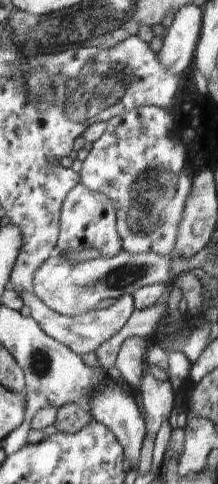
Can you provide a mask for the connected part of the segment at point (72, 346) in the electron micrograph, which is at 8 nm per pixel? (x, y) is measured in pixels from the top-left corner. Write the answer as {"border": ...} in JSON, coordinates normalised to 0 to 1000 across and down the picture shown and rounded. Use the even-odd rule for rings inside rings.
{"border":[[[119,605],[101,612],[106,630],[138,638],[142,655],[174,667],[174,674],[252,705],[303,713],[349,733],[440,725],[468,709],[505,696],[523,696],[587,665],[619,636],[610,634],[610,610],[578,607],[541,614],[495,638],[417,640],[349,655],[284,653],[211,634],[156,605]]]}

